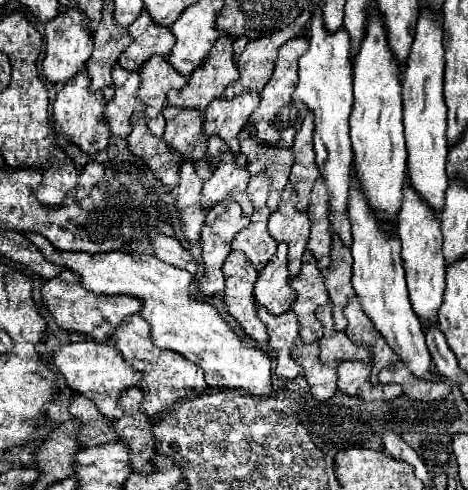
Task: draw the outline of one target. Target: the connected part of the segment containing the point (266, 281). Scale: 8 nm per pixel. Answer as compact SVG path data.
M278 245L276 253L270 257L268 265L260 271L258 281L254 285L254 301L264 307L268 313L280 315L290 311L296 291L290 287L288 269L286 269L286 245Z

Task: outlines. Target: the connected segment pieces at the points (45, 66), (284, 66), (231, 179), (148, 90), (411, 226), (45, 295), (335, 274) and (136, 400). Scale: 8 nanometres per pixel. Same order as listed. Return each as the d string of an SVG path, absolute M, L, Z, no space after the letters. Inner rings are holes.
M66 9L46 23L44 35L46 35L46 57L42 61L42 71L46 79L52 83L66 83L84 67L84 63L90 59L92 53L92 37L86 27L84 15L76 9Z
M296 37L288 43L284 43L278 51L278 59L276 59L276 67L274 73L270 77L270 81L266 83L264 91L260 93L260 105L258 109L250 115L248 119L248 127L250 127L250 135L254 133L254 139L262 145L268 147L292 147L294 135L298 133L308 107L304 103L294 103L292 101L292 93L298 81L298 59L300 55L304 55L308 51L308 39L306 37Z
M220 137L208 139L208 155L206 161L212 163L216 169L212 171L212 177L202 187L200 205L204 205L206 211L210 211L214 205L218 205L224 199L234 199L246 217L252 215L252 203L246 195L246 185L250 181L250 173L246 171L246 161L238 153L234 155Z
M152 57L140 69L140 89L138 99L146 105L144 117L150 133L154 137L162 137L166 121L162 117L162 109L166 107L166 93L170 89L182 89L186 85L186 77L174 71L172 65L164 57Z
M406 183L404 187L404 205L400 209L398 221L398 237L402 243L402 267L406 271L406 283L410 293L410 303L422 325L436 325L436 313L442 305L444 297L444 277L446 265L442 255L442 237L440 237L440 223L434 217L434 211L418 197L418 193Z
M64 269L58 277L48 279L42 285L42 303L48 309L50 317L56 321L56 325L64 331L70 333L80 333L80 335L88 335L94 341L108 341L112 331L116 329L116 325L120 325L120 321L132 313L140 311L140 301L126 297L126 295L114 295L114 297L104 297L104 295L94 295L90 291L86 291L82 287L82 283L78 283L80 279L74 277L72 271Z
M332 237L330 267L328 267L328 277L324 277L324 283L328 287L328 297L330 297L330 305L332 305L332 317L334 317L336 331L346 329L346 317L342 311L344 311L344 305L348 303L348 299L354 297L350 277L352 277L350 249L346 249L342 245L340 237Z
M128 387L120 395L120 409L124 409L122 419L112 423L112 429L118 435L118 441L130 447L132 453L132 469L136 473L152 473L154 465L150 457L156 455L154 437L152 437L152 423L150 419L140 413L140 405L144 395L138 387Z

